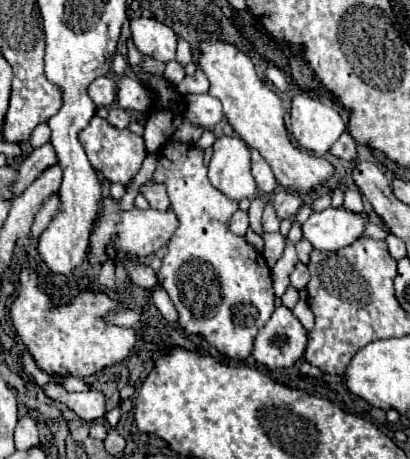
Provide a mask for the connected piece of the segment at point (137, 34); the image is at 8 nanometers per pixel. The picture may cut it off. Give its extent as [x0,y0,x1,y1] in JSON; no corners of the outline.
[130,18,176,62]

